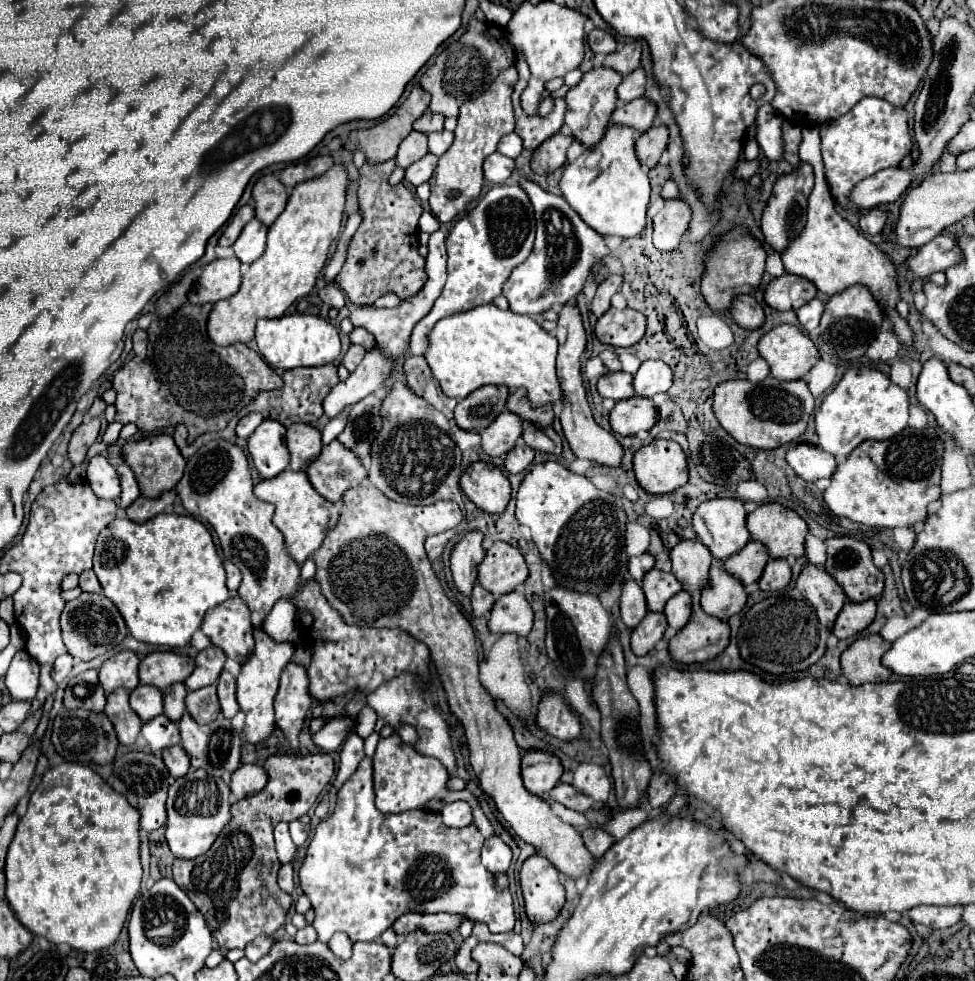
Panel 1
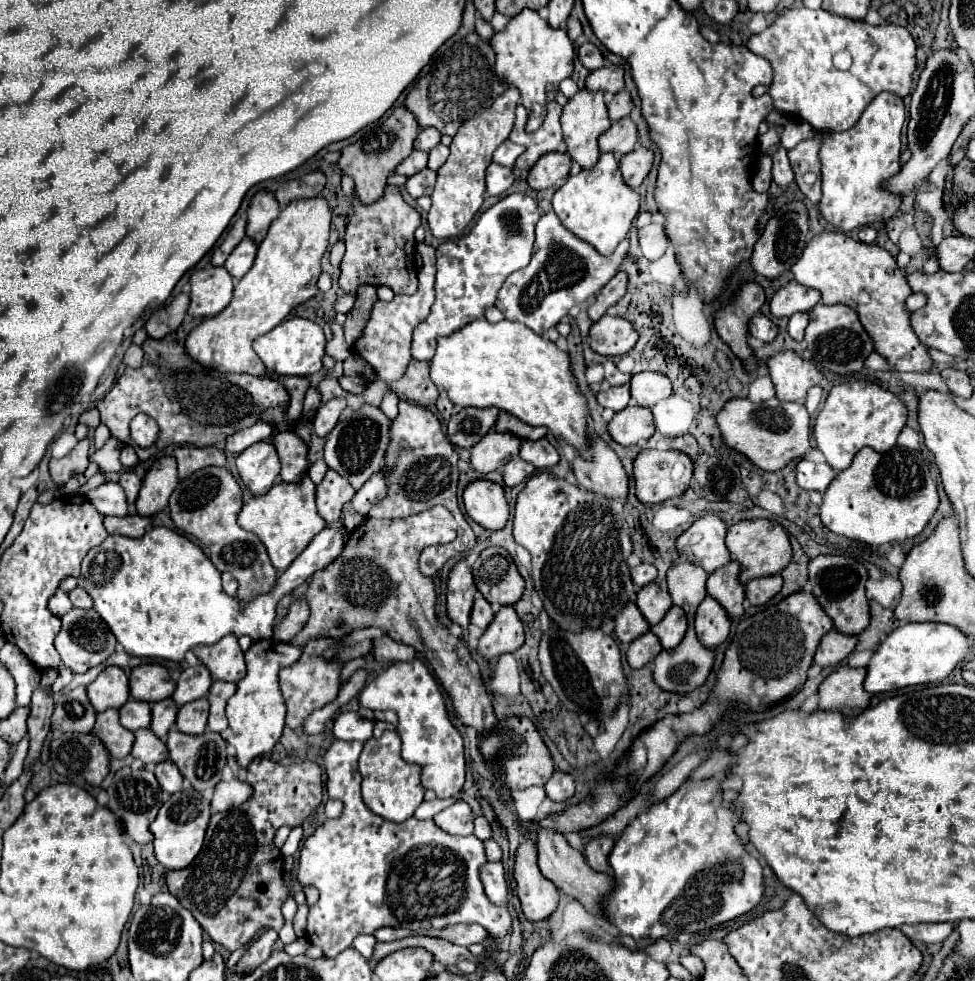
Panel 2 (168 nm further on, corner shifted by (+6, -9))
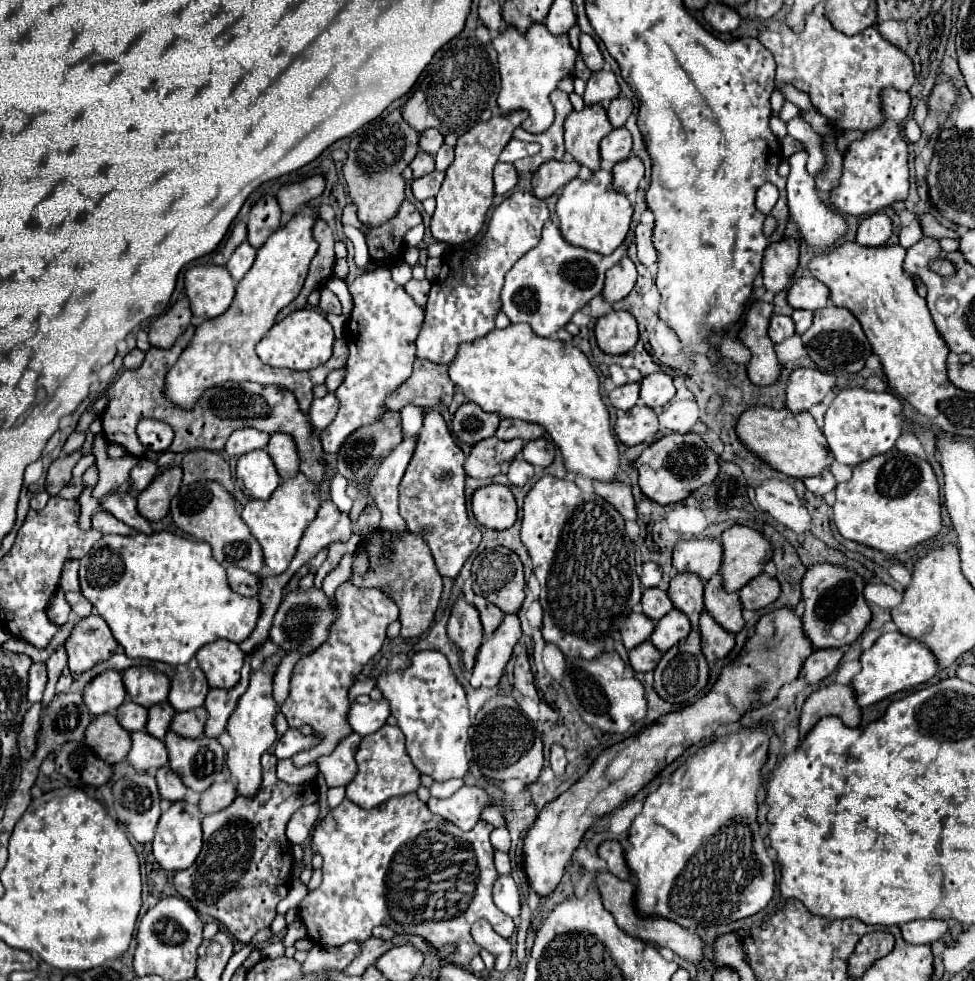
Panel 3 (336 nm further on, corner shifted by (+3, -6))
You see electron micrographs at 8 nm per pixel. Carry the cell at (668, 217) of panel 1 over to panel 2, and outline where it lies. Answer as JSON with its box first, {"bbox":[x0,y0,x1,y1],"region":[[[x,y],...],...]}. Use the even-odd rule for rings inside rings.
{"bbox":[638,222,668,260],"region":[[[656,222],[648,224],[638,230],[638,236],[640,236],[642,254],[648,260],[658,260],[668,248],[668,236],[666,236],[662,224],[656,224]]]}

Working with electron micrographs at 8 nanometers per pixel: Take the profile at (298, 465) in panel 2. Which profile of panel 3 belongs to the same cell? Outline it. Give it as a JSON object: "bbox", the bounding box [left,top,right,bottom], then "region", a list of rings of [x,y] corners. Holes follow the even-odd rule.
{"bbox":[267,433,299,481],"region":[[[273,433],[267,445],[267,453],[271,455],[277,473],[283,481],[295,477],[299,473],[299,455],[293,439],[285,433]]]}

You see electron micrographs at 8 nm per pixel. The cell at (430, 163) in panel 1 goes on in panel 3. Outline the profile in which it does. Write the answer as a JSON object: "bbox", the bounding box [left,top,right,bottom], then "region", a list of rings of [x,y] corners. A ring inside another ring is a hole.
{"bbox":[411,171,445,201],"region":[[[433,171],[421,179],[413,179],[411,183],[411,189],[413,189],[413,195],[417,201],[425,201],[429,197],[435,197],[441,183],[445,179],[445,173],[439,173],[439,171]]]}

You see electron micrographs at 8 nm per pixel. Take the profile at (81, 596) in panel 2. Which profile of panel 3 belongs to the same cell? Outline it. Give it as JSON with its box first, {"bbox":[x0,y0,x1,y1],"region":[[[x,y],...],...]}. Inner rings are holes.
{"bbox":[65,593,91,617],"region":[[[67,593],[65,595],[65,599],[67,599],[67,603],[71,605],[71,611],[73,611],[73,615],[75,617],[87,617],[89,613],[91,613],[91,603],[81,595],[81,593]]]}

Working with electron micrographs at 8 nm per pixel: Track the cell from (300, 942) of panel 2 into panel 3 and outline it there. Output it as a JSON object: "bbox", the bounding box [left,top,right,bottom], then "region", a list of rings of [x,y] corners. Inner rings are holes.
{"bbox":[261,941,285,959],"region":[[[275,941],[275,943],[267,943],[267,945],[261,947],[262,957],[269,957],[269,959],[283,957],[283,953],[285,953],[285,947],[283,947],[279,941]]]}

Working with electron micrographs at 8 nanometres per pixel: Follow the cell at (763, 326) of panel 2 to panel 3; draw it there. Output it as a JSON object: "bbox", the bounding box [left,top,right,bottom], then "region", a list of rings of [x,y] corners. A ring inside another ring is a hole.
{"bbox":[769,315,795,343],"region":[[[773,315],[771,325],[769,325],[769,337],[773,339],[773,343],[781,343],[787,337],[795,335],[795,323],[791,317],[787,315]]]}

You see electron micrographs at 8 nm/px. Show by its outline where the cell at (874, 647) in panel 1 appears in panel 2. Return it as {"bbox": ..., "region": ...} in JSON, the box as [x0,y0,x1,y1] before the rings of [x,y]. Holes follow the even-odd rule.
{"bbox":[820,666,872,716],"region":[[[840,666],[820,684],[820,710],[838,710],[844,716],[856,716],[868,708],[872,694],[864,690],[866,668]]]}

